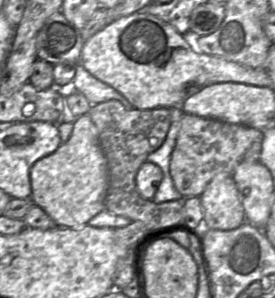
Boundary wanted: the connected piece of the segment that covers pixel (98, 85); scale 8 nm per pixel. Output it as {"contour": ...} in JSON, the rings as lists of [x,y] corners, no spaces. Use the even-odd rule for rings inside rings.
{"contour":[[[77,64],[71,89],[82,93],[91,105],[97,105],[109,100],[121,102],[126,109],[133,105],[117,90],[91,75],[82,64]]]}

